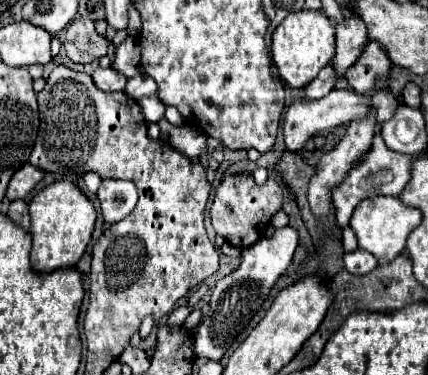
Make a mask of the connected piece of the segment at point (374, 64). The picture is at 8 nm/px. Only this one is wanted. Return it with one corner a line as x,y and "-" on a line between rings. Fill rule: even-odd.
369,42
359,60
347,70
345,78
355,92
367,92
375,86
379,76
389,72
389,68
391,60
387,58
387,54
379,48
379,44

